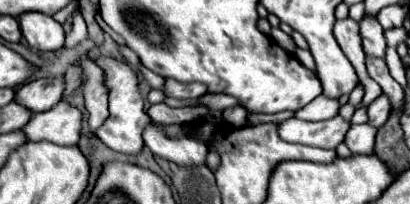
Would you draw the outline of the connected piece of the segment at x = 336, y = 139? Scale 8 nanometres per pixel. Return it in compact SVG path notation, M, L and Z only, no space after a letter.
M334 116L330 120L310 122L310 120L296 120L288 118L278 122L278 134L286 142L298 142L304 146L316 146L334 150L342 140L344 132L350 128L350 122Z

